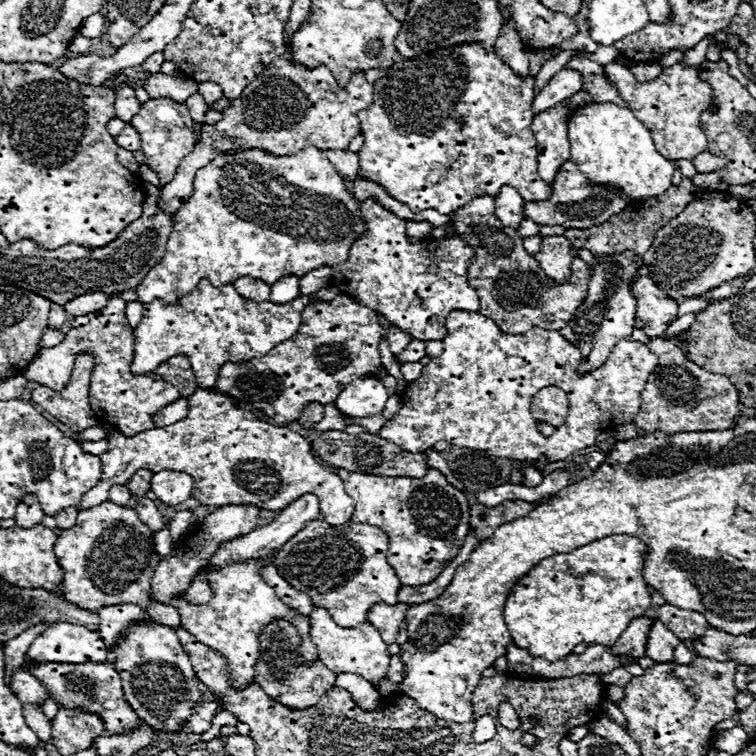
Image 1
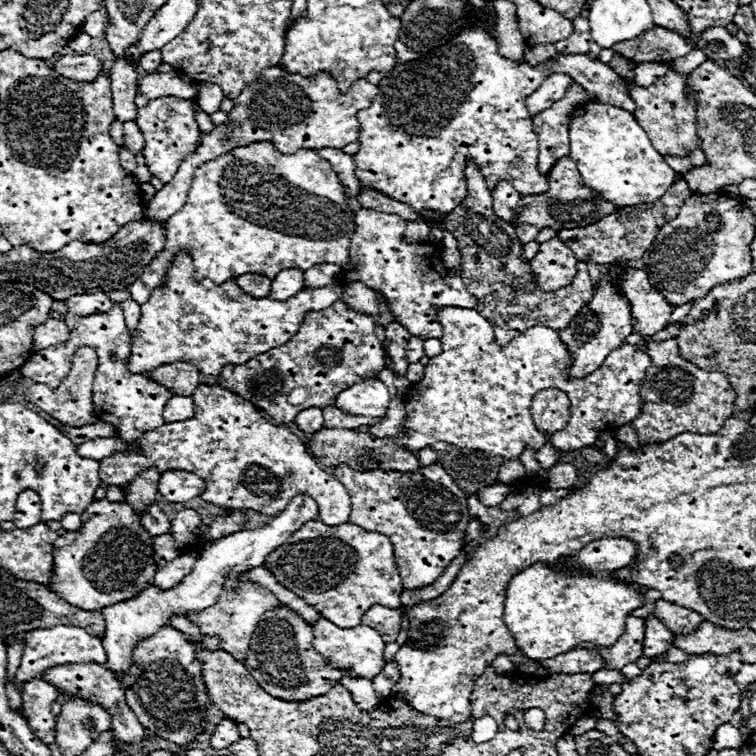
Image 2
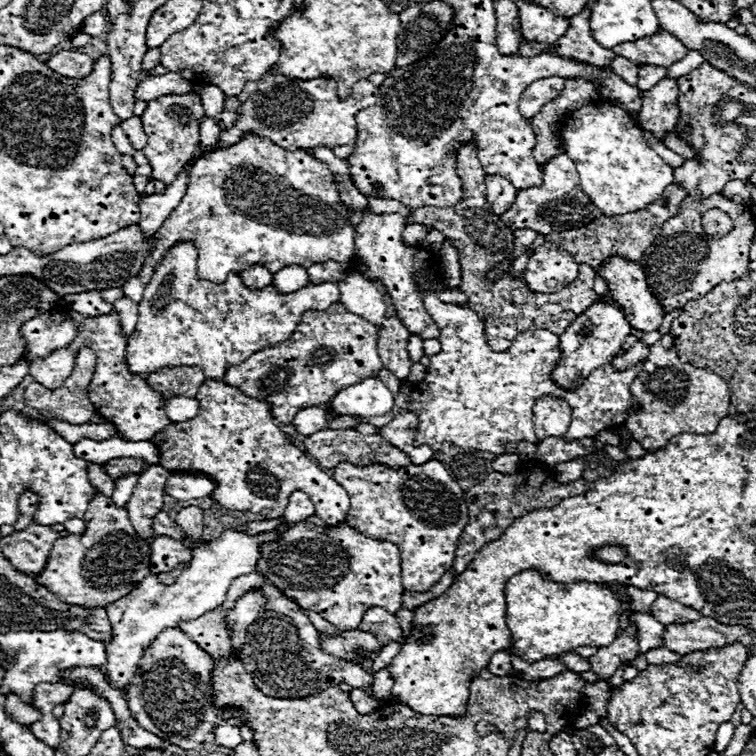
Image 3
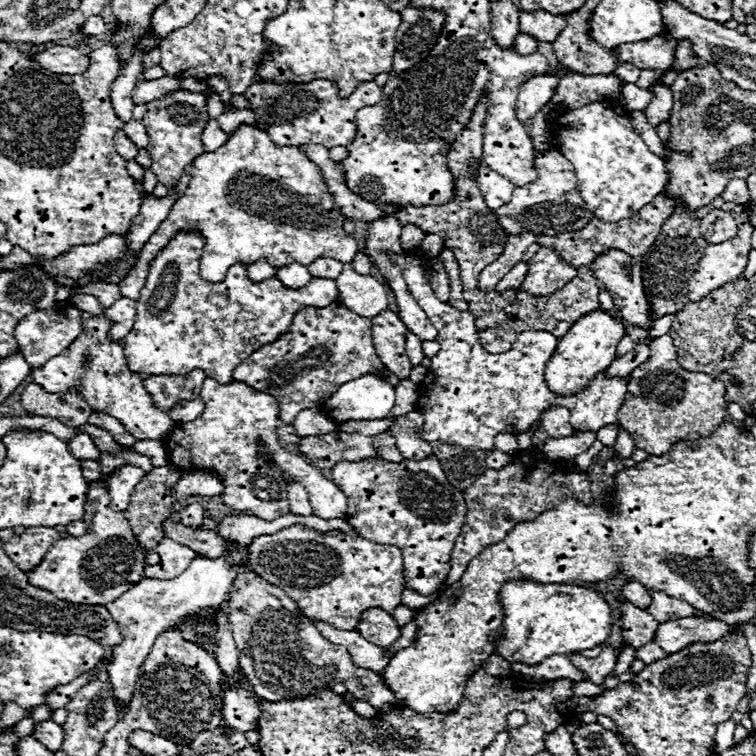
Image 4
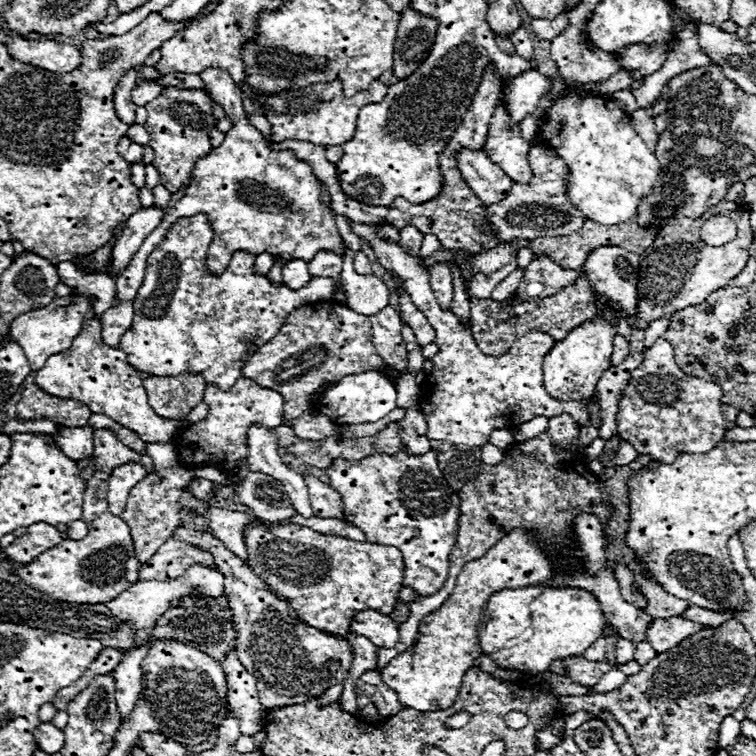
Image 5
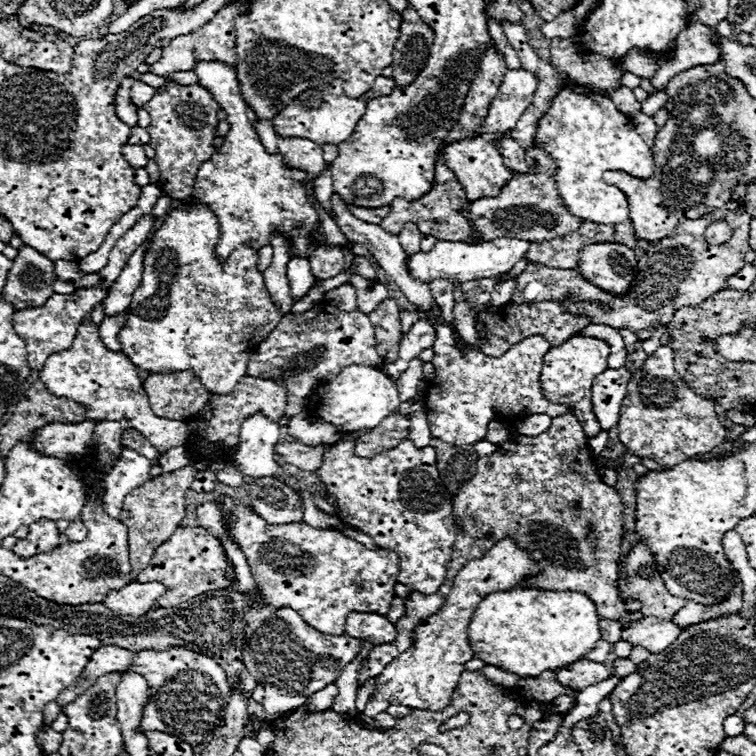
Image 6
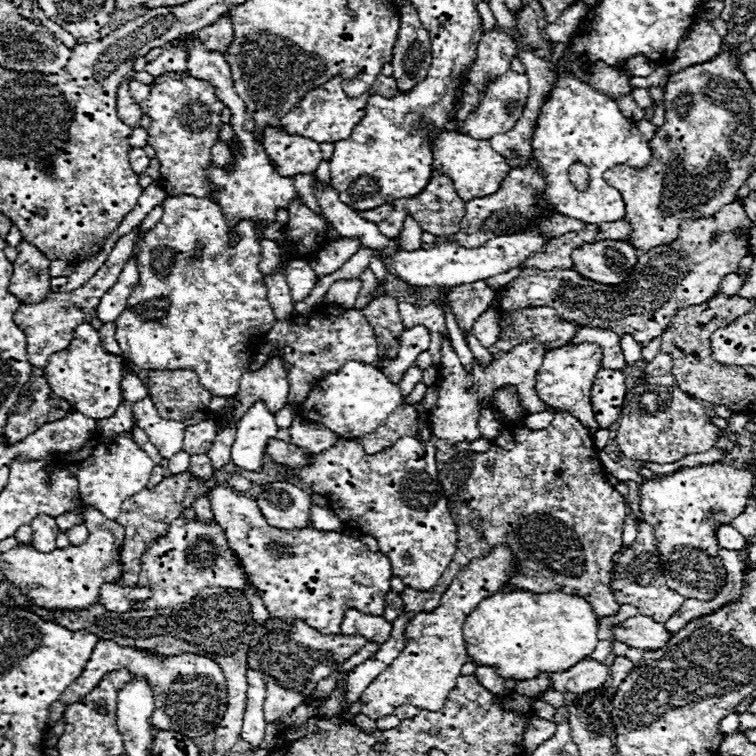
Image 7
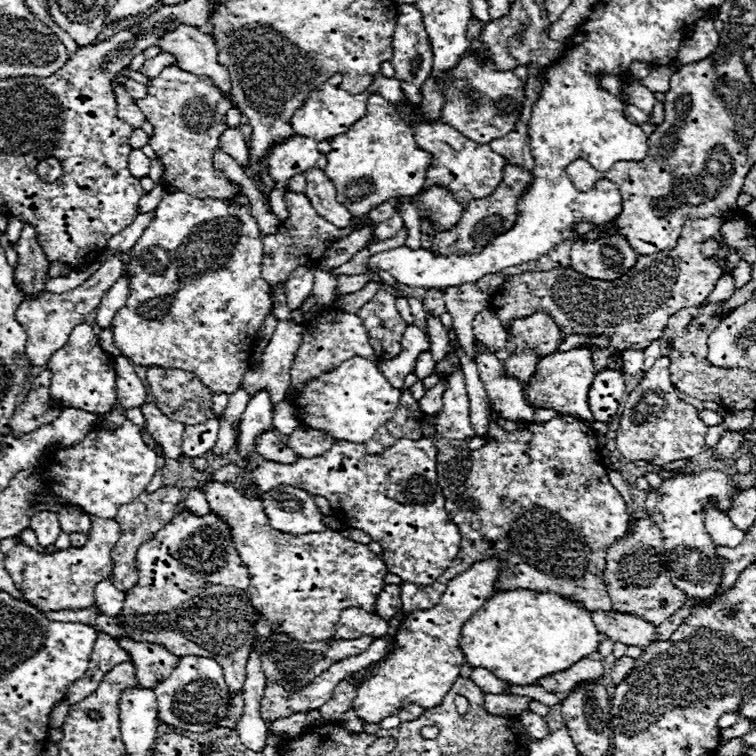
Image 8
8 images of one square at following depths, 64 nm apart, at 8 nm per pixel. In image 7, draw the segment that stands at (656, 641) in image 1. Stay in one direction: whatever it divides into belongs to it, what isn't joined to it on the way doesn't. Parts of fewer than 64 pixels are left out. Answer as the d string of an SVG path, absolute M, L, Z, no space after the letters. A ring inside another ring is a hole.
M556 412L554 420L544 430L524 430L520 426L504 428L502 438L492 440L492 446L484 454L474 454L474 470L466 484L462 486L458 496L450 496L450 510L452 518L458 526L458 544L454 558L440 578L438 586L430 592L406 588L402 592L404 612L400 618L392 622L392 638L380 644L378 652L372 654L364 664L356 666L354 672L348 676L348 694L350 702L356 702L362 696L362 690L404 650L406 638L404 628L408 626L410 618L420 612L434 612L440 606L440 598L450 586L452 578L468 566L472 558L484 558L490 550L498 544L508 544L512 552L522 562L522 570L514 572L510 578L512 588L530 590L530 592L570 592L580 594L592 602L592 610L598 616L614 616L620 610L620 604L614 600L612 594L612 558L622 546L622 528L626 520L626 504L622 494L606 482L604 468L598 460L598 452L592 444L592 432L582 426L572 414Z

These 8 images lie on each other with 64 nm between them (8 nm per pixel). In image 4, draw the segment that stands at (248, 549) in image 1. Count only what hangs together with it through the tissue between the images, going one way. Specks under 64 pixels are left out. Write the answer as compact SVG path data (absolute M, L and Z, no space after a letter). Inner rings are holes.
M292 482L288 486L288 500L290 500L290 514L300 514L300 516L310 516L312 514L312 504L308 500L308 492ZM228 542L226 548L228 548L226 554L220 558L208 558L204 554L198 554L192 560L192 564L172 580L142 578L126 594L122 594L112 604L108 604L108 612L120 626L122 642L110 650L112 660L106 666L106 678L112 686L112 692L120 700L120 704L128 706L134 692L134 684L140 678L140 666L162 630L178 624L188 616L196 616L204 608L214 608L226 600L230 586L238 576L238 570L232 564L248 566L248 558L250 558L248 546L238 548L234 542Z

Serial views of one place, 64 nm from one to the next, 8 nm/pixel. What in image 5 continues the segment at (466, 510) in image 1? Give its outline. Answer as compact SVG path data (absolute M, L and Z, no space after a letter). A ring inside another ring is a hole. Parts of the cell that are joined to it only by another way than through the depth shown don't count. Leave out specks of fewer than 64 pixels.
M404 448L396 458L386 454L368 456L358 462L336 458L326 474L330 486L344 500L344 520L358 526L368 542L400 548L404 556L402 584L420 596L430 596L448 576L448 558L458 534L460 498L444 480L436 454L408 456Z

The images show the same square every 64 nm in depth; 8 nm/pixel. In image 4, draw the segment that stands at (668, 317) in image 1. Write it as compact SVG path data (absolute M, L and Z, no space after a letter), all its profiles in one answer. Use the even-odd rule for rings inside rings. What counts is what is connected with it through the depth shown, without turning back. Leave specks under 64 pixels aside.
M608 250L608 254L600 254L600 258L596 258L596 266L592 266L590 270L594 278L598 280L598 286L610 292L614 306L620 310L626 322L630 322L632 326L640 326L644 330L652 328L654 316L652 316L650 302L646 298L644 284L642 284L642 266L636 258L624 254L622 250Z

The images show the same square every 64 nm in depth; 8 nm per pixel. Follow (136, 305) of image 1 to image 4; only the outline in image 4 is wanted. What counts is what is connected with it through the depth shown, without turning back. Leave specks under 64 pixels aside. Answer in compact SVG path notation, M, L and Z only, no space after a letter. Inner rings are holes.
M120 298L118 302L114 302L108 308L106 316L112 318L112 322L114 322L112 338L122 340L134 328L134 322L136 322L136 302L128 300L128 298Z

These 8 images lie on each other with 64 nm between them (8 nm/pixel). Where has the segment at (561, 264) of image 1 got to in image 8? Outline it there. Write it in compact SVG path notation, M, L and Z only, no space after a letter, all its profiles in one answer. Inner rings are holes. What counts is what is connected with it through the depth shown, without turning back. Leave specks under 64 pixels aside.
M728 206L728 210L718 212L716 216L686 220L676 248L638 256L636 266L632 266L632 270L628 270L628 274L620 276L616 282L592 280L572 268L510 276L502 284L502 288L492 294L490 310L500 318L504 328L508 328L508 322L512 322L512 318L526 318L536 310L548 310L566 336L584 332L610 336L612 346L606 352L592 344L592 358L596 358L596 372L600 372L606 368L608 354L620 354L626 348L644 350L652 340L658 340L672 314L676 314L684 306L704 304L716 282L720 280L724 268L734 270L738 266L740 254L736 250L728 250L722 264L718 258L702 256L702 242L708 238L720 240L720 226L734 214L734 210L736 206ZM532 290L536 292L534 296Z

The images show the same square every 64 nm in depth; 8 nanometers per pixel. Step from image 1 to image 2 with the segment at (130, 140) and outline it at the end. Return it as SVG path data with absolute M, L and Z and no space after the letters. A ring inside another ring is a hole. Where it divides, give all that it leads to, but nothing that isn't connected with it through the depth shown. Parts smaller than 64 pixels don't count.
M124 122L124 148L130 152L140 152L144 148L144 138L136 122Z

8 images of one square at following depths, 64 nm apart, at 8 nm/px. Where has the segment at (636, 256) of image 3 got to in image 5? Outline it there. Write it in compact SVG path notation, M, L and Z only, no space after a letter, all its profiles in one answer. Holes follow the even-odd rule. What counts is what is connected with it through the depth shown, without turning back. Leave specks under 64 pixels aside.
M630 218L628 222L620 222L620 226L600 226L598 222L586 222L582 226L582 230L578 230L576 234L568 234L568 236L560 236L560 238L536 238L532 242L532 250L534 254L548 254L556 264L570 268L570 270L580 270L586 262L586 258L590 256L590 252L594 252L600 246L620 246L632 254L644 254L648 250L648 246L652 246L656 238L656 230L654 228L644 228L638 224L638 218Z

